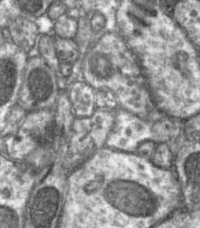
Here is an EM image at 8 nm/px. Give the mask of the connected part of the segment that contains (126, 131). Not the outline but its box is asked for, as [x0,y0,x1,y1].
[105,108,161,153]

